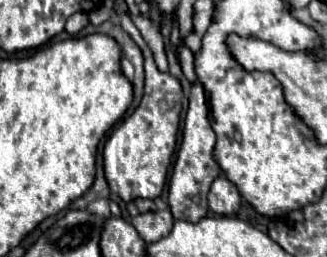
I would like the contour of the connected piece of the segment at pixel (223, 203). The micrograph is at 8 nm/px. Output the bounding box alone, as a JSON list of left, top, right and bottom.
[209,177,241,215]

